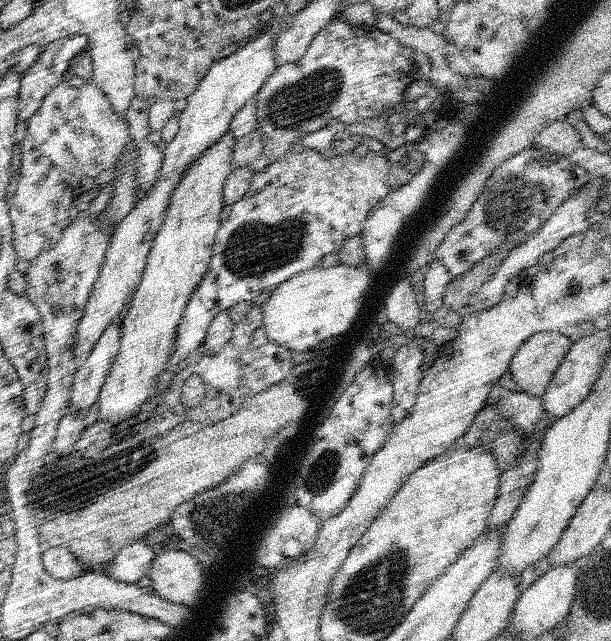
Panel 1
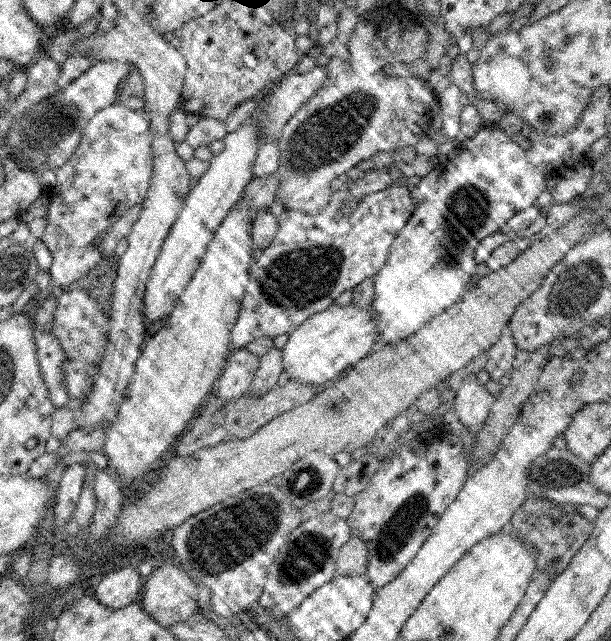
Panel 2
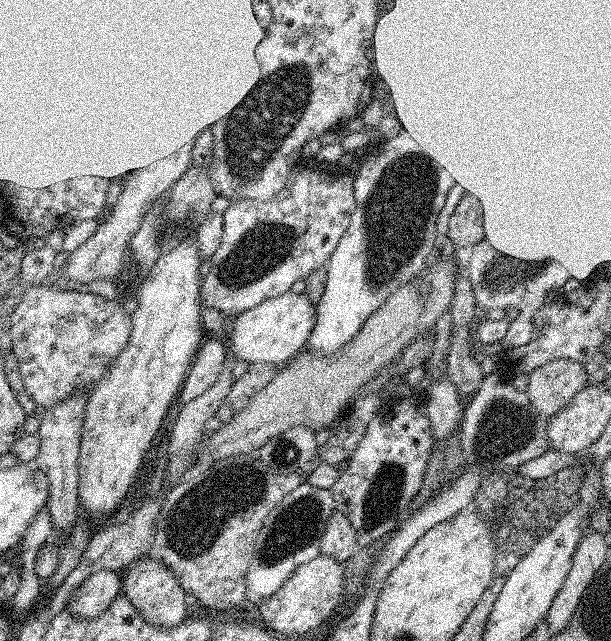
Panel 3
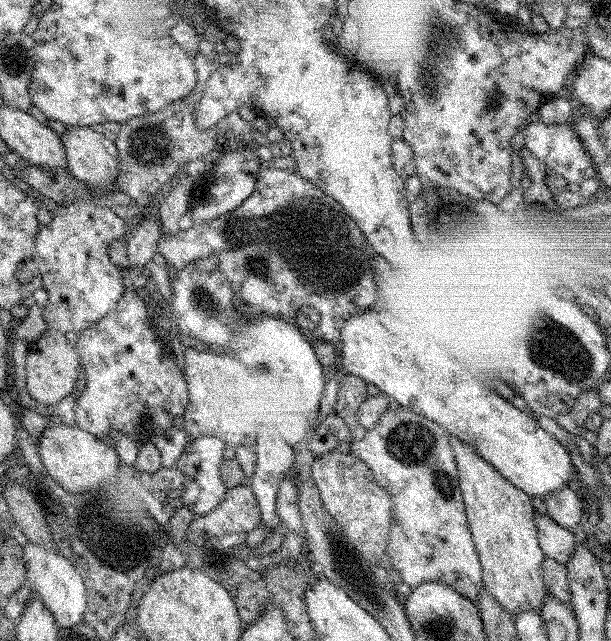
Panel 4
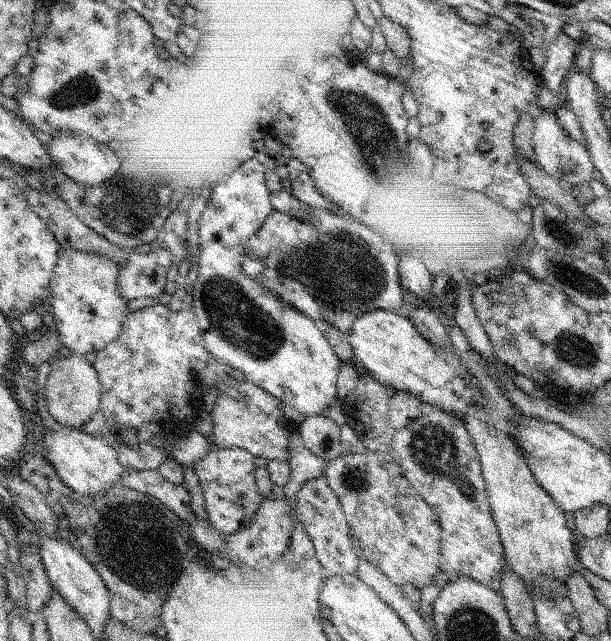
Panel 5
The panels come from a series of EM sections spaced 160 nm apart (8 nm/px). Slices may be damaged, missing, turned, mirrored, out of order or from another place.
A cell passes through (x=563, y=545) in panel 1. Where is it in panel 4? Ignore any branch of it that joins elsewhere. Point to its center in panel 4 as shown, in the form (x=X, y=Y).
(x=37, y=633)

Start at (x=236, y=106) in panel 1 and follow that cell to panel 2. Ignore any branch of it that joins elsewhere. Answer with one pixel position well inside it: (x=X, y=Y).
(x=211, y=199)

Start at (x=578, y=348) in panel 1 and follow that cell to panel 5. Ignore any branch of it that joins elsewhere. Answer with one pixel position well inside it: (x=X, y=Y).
(x=88, y=466)

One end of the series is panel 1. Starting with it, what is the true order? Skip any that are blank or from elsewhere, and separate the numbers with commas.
1, 2, 3, 5, 4

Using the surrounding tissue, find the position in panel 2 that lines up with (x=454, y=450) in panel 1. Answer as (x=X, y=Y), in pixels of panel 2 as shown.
(x=509, y=513)

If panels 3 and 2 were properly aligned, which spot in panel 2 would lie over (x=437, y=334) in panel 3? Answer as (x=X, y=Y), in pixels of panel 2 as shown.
(x=472, y=375)

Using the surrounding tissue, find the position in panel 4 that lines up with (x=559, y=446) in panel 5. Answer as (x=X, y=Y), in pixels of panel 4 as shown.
(x=532, y=439)

